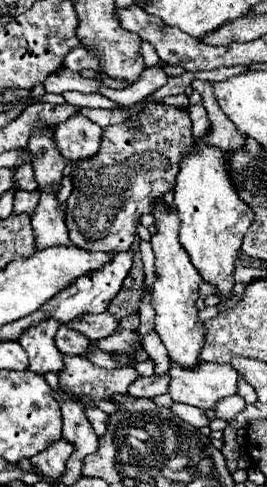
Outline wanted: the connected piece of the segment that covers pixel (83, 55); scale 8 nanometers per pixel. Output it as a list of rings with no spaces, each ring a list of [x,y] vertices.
[[[75,47],[67,53],[65,57],[65,67],[71,71],[81,71],[81,69],[93,69],[93,59],[89,59],[89,51]]]

